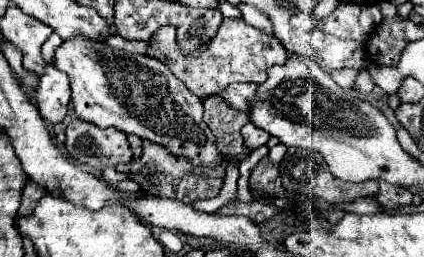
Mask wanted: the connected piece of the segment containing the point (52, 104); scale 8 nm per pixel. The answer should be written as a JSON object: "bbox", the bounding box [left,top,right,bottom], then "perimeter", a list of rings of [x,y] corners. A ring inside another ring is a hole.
{"bbox":[35,65,69,123],"perimeter":[[[45,65],[45,73],[41,75],[41,83],[35,91],[37,107],[39,113],[49,121],[49,123],[59,123],[67,115],[67,105],[69,105],[69,77],[61,73],[55,65]]]}

